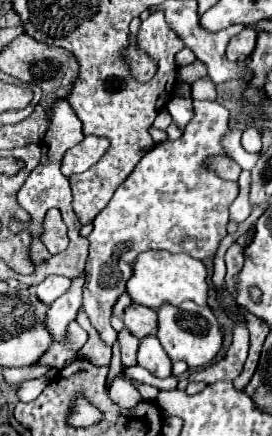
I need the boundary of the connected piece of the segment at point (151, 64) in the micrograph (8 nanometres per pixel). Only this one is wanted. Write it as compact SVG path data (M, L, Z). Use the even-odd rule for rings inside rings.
M135 17L129 26L130 44L129 51L127 51L127 61L129 61L129 65L131 65L131 73L133 73L133 77L135 77L137 81L149 81L149 79L155 75L157 67L155 67L155 61L153 61L143 49L137 49L137 45L135 45L139 27L141 27L141 19ZM133 25L137 25L137 27L133 29Z

